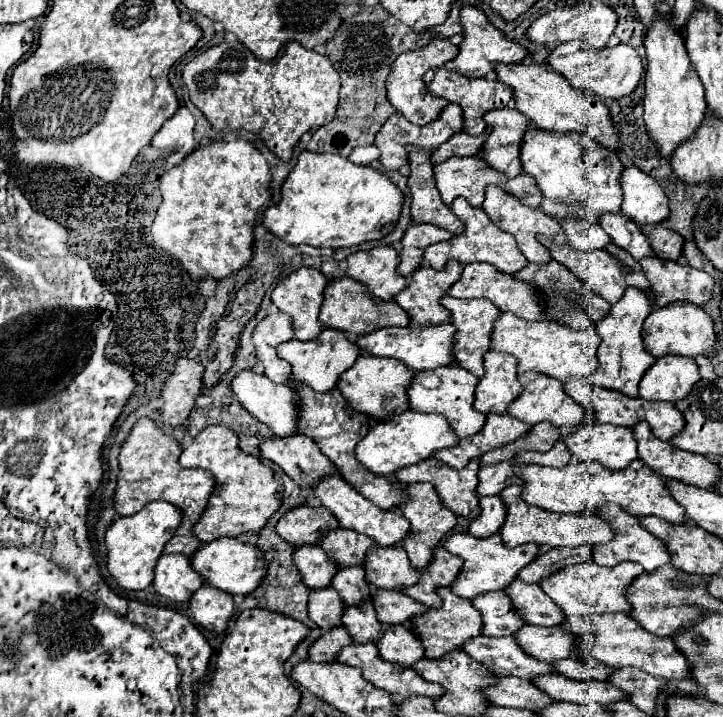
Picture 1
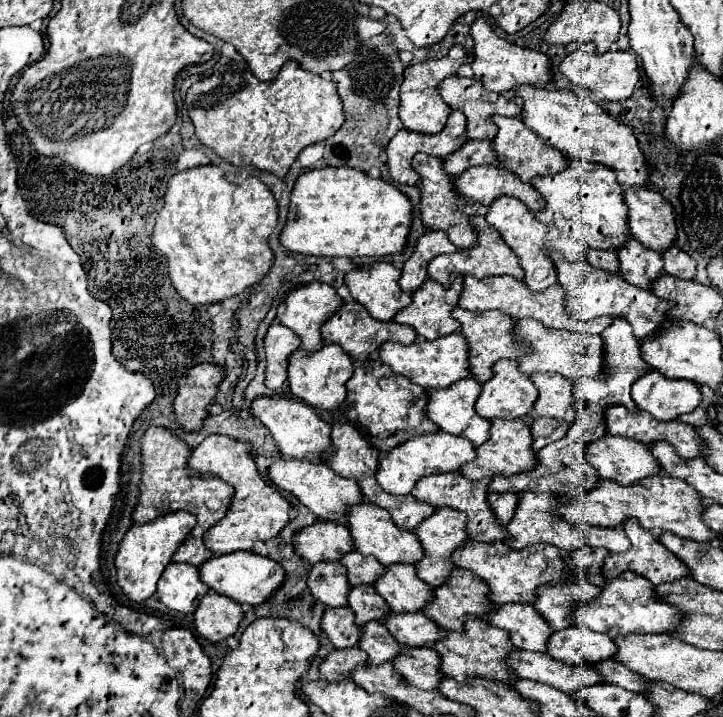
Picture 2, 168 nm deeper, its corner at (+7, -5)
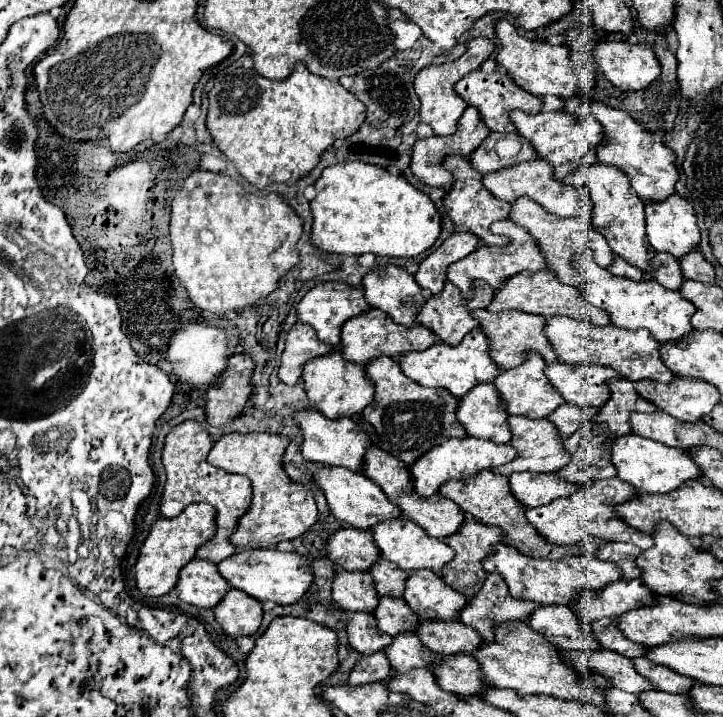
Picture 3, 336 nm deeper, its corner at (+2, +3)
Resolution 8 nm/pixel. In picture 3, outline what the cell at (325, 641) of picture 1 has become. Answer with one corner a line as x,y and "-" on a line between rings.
372,652
362,656
354,668
350,670
348,684
368,684
368,682
384,682
392,674
390,662
386,660
384,652

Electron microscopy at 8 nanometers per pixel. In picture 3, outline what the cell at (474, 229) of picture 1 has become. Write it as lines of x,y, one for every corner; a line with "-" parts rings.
498,220
498,222
492,222
490,230
494,234
506,236
508,244
506,246
480,246
472,254
464,256
462,260
452,262
450,268
448,268
448,280
454,286
458,286
460,292
466,294
466,296
470,296
470,284
472,284
472,280
484,280
492,288
500,288
506,278
510,278
510,276
514,276
518,272
524,272
524,270
536,272
536,270
544,270
546,268
546,262
544,262
538,246
534,242
534,238
524,228
516,226
510,220

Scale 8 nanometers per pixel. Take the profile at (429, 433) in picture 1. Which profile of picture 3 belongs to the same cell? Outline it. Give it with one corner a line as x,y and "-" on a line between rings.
466,436
466,438
450,438
434,448
430,448
428,452
424,452
414,464
408,466
412,482
414,482
414,492
418,492
420,496
432,496
438,492
440,484
456,478
462,480
464,476
472,476
478,470
484,468
492,468
492,466
500,466
510,462
516,456
516,450
508,444
494,444
490,440
484,438
476,438
476,436

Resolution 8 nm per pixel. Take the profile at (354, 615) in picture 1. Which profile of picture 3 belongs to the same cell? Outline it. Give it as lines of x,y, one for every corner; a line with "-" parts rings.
414,632
396,634
392,644
384,648
384,654
390,660
390,666
398,672
406,672
420,666
432,668
436,662
442,660
440,654
434,654
428,648
424,648
424,644
418,640

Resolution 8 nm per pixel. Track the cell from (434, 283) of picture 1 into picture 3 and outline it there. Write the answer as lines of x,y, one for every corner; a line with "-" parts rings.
474,280
472,286
474,286
472,298
464,298
462,292
458,292
458,288
454,288
454,284
446,282
444,290
440,294
430,296
430,300
426,300
426,304
418,310
416,322
424,324
426,328
430,328
442,342
446,342
446,344
458,344
462,340
462,336
466,336
466,332
470,332
472,328
478,326
478,322
470,316
470,310
474,310
474,308
486,308
486,304
490,304
492,294
494,294
494,290
488,284
482,284
482,280

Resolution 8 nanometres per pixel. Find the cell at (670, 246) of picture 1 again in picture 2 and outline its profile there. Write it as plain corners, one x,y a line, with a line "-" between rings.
671,246
667,252
663,252
663,260
665,260
665,272
667,274
671,274
675,278
683,278
683,280
695,278
697,262
689,254
679,250
677,246

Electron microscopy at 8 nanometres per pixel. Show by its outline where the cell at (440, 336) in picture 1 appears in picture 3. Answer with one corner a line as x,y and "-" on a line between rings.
472,330
464,336
462,344
450,346
444,342
436,342
426,350
420,352
404,352
398,360
404,374
408,374
412,380
416,380
422,386
440,386
452,392
456,398
464,396
474,384
478,382
492,382
500,368
492,362
488,356
488,338
480,330

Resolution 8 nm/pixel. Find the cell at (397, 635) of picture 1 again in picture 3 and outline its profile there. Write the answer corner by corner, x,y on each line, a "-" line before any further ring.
450,654
432,668
438,686
458,696
476,696
484,686
480,666
470,654

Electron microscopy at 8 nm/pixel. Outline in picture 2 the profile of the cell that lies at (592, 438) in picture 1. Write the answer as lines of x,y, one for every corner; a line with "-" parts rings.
611,434
587,446
587,460
603,480
613,480
621,486
635,484
637,480
661,472
659,462
645,444

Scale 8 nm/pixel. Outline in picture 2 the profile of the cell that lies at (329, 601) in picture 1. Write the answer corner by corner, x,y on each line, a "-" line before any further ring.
327,608
321,620
323,632
331,638
335,648
353,648
359,644
361,628
355,624
351,608

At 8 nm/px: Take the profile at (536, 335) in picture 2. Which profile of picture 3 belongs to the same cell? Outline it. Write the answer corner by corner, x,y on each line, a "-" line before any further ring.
568,316
548,318
544,324
546,338
550,340
558,362
562,364
600,364
606,368
614,368
628,380
654,380
654,382
670,382
672,372
664,366
658,354
658,344
646,330
622,330
618,326
594,326
590,322
578,322

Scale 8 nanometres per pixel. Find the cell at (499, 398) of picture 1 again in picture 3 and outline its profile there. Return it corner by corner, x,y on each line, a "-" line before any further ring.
526,352
524,354
524,362
516,368
504,370
496,376
494,386
502,398
502,408
508,414
522,414
528,418
546,418
550,412
554,412
564,400
558,396
558,392
554,392
552,384
546,380
544,376
544,358
538,352

